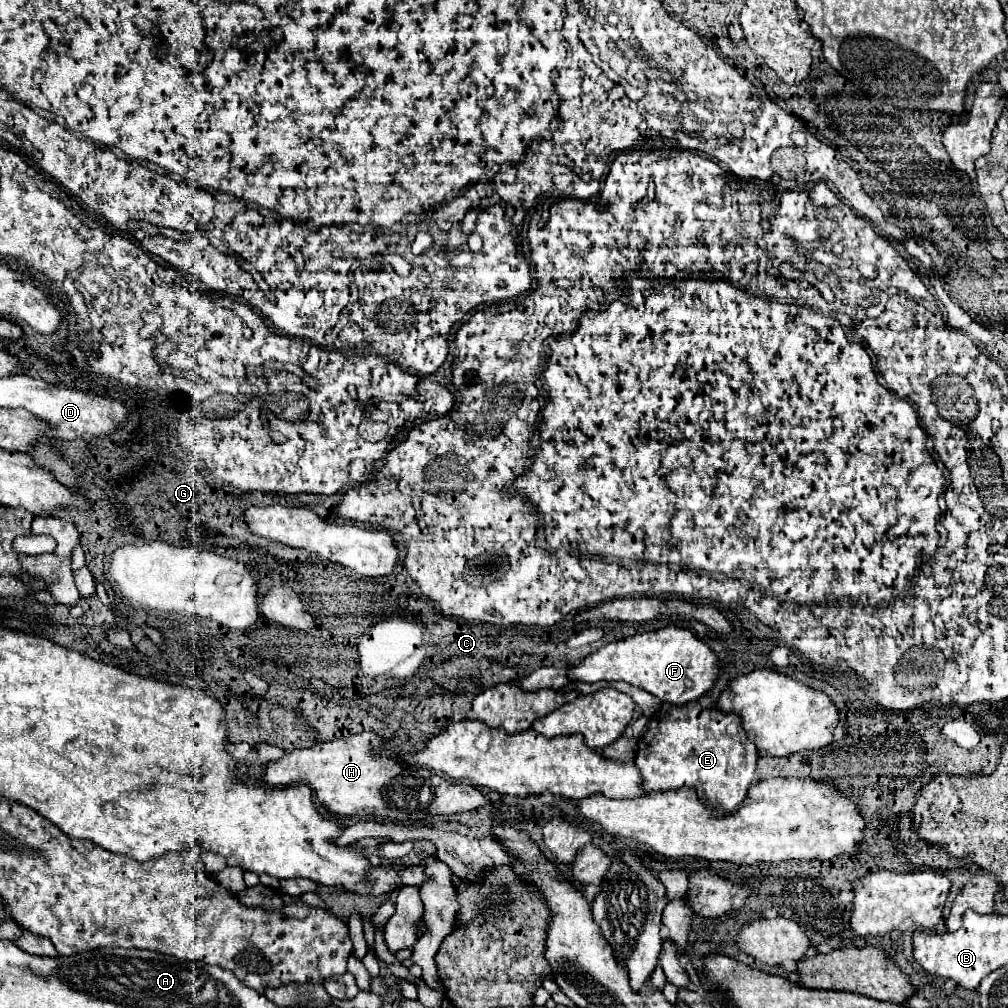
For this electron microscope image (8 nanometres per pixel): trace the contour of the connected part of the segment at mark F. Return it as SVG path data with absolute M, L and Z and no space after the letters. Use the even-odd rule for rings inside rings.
M665 626L661 630L643 632L625 640L609 642L597 652L585 656L579 666L569 668L567 678L571 682L599 682L599 680L623 680L631 686L639 686L645 692L657 696L661 702L685 704L701 698L717 678L717 656L707 644L695 638L689 630L679 626Z

